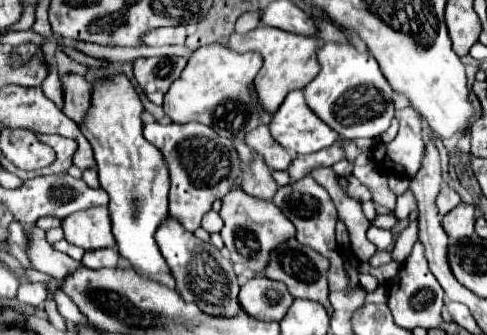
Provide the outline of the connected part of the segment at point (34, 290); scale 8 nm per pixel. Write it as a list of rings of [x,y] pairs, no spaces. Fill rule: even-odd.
[[[43,282],[23,284],[17,294],[17,300],[23,304],[29,304],[29,306],[41,306],[45,298],[47,298],[47,284],[43,284]]]

